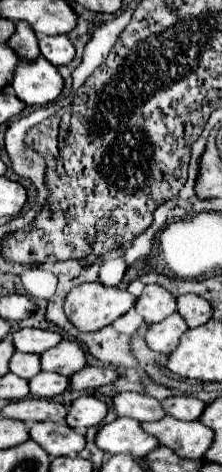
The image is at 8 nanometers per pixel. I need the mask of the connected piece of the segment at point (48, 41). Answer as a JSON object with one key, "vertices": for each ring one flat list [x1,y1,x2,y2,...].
{"vertices":[[56,35,56,37,40,37,40,53,52,65,60,67,60,65,68,65,74,59,76,49,66,35]]}

